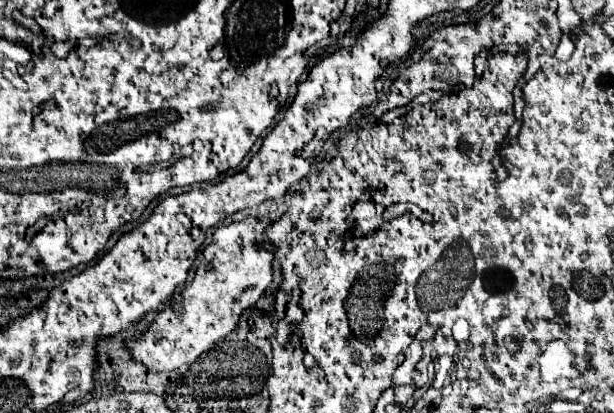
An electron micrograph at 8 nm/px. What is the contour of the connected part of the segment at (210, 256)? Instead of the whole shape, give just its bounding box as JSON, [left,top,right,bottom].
[127,216,273,372]

